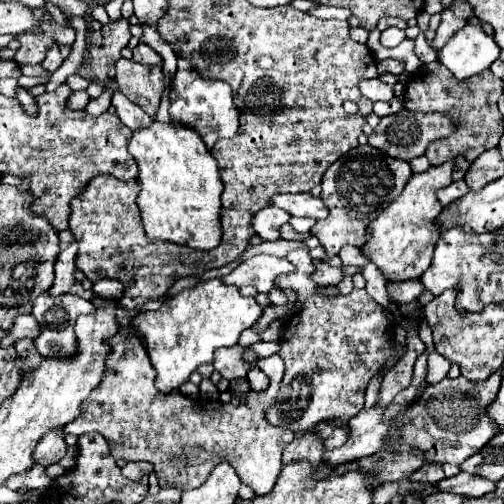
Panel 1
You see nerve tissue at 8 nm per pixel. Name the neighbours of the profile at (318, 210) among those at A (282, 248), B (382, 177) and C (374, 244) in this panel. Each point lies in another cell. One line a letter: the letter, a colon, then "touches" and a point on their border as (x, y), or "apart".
A: apart
B: touches (326, 208)
C: apart

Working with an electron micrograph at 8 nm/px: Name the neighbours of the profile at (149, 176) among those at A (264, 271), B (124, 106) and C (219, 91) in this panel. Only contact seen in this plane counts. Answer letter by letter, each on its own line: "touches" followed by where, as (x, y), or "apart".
A: apart
B: touches (144, 127)
C: touches (192, 130)

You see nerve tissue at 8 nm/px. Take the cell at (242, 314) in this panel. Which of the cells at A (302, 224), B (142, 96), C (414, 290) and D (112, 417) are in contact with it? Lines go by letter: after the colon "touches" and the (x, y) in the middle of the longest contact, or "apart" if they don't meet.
A: apart
B: apart
C: apart
D: touches (152, 366)

